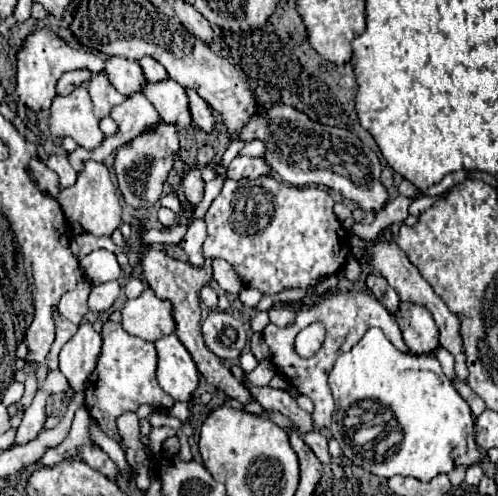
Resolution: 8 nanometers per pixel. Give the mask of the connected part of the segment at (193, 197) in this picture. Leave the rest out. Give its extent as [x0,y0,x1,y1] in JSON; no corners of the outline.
[184,168,204,210]

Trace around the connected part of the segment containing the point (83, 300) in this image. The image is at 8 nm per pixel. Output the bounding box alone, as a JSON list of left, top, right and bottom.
[58,280,90,324]

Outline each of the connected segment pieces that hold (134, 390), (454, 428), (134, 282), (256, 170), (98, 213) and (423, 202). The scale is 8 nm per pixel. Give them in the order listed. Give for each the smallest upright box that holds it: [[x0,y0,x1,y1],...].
[[84,320,174,442],[328,328,482,480],[124,278,144,298],[228,156,270,180],[56,160,122,236],[410,194,444,214]]

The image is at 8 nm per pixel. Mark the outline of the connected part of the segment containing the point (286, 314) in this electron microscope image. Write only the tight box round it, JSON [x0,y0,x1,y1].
[270,310,296,328]

